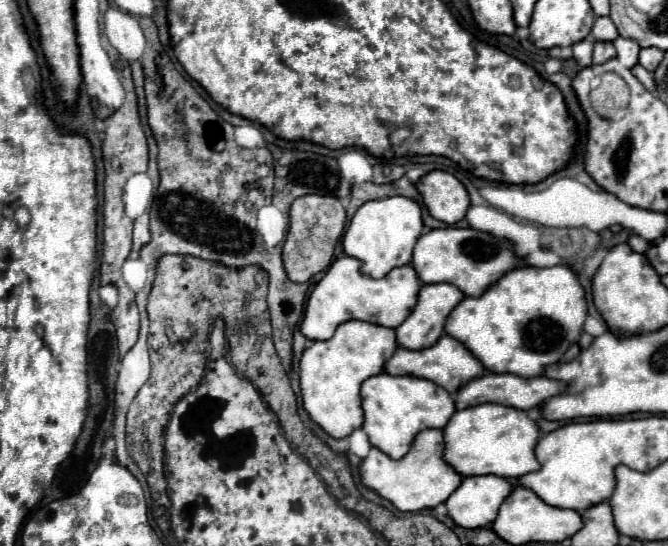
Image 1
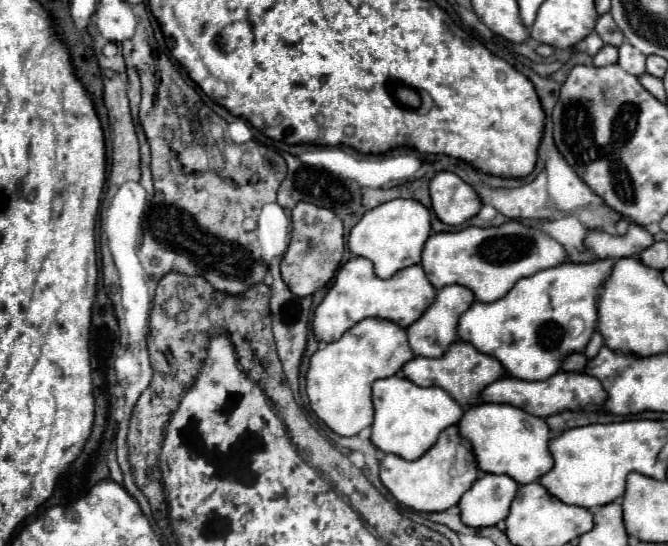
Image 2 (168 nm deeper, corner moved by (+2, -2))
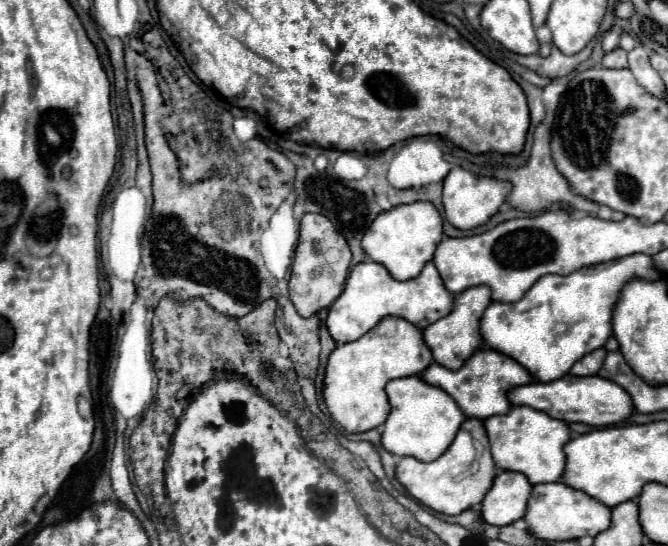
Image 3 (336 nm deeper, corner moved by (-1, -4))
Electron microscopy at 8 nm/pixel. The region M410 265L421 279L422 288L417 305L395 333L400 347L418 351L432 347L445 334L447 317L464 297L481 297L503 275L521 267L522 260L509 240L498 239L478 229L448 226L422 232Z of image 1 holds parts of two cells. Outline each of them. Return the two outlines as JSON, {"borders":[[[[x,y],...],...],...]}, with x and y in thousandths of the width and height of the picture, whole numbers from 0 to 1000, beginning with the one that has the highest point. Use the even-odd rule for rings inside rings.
{"borders":[[[[671,414],[636,419],[620,451],[615,484],[632,520],[675,518],[702,544],[723,535],[762,496],[781,487],[781,476],[762,440],[746,438],[726,423]]],[[[675,518],[632,520],[624,559],[615,577],[591,603],[594,630],[614,641],[647,636],[666,612],[666,590],[675,570],[693,551],[696,538]]]]}

